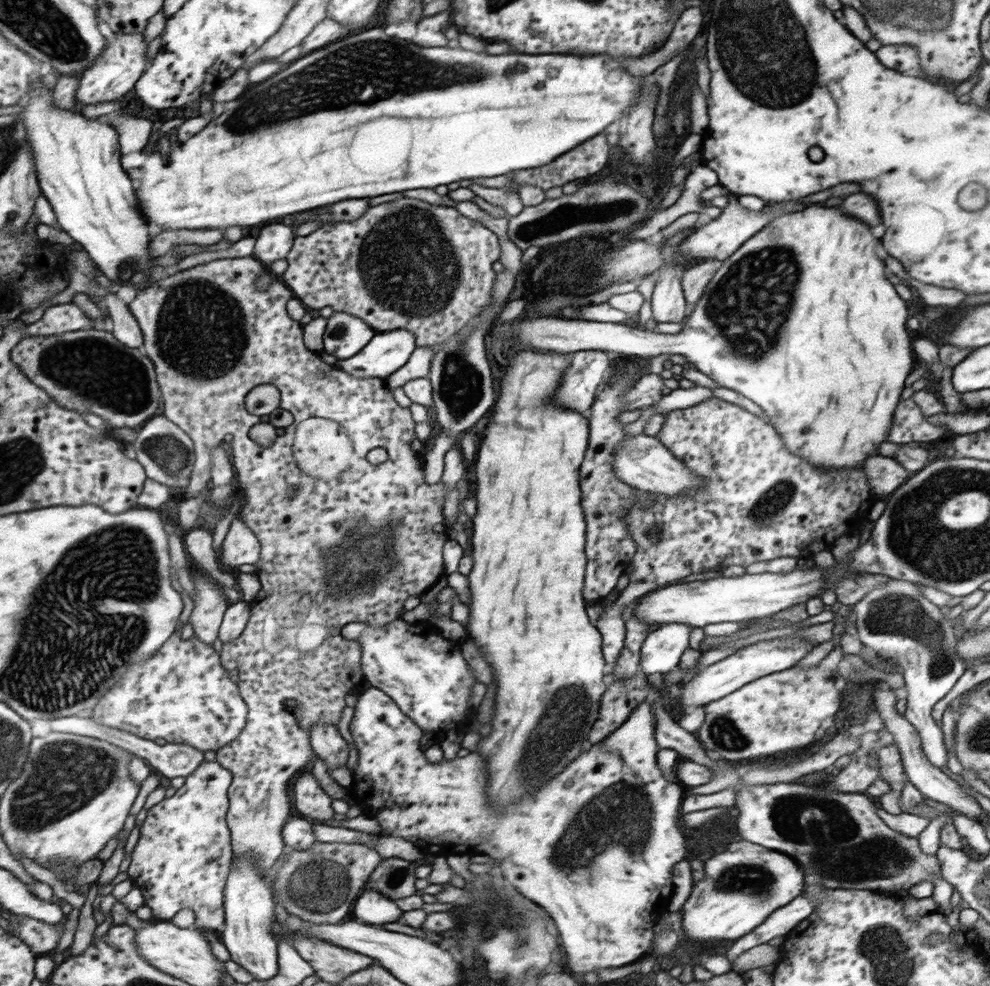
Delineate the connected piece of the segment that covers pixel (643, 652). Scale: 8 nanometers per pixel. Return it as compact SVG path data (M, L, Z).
M663 624L645 636L639 653L638 668L641 672L652 677L677 667L681 653L688 648L692 627L689 624Z

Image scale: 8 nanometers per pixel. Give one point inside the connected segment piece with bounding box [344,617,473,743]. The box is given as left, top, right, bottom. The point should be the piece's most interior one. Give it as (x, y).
(425, 675)

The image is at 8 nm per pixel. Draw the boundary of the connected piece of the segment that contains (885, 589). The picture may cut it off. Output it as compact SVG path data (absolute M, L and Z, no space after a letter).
M892 578L883 587L875 588L875 590L863 595L863 598L852 607L852 613L856 617L856 638L861 645L873 649L876 655L889 657L899 664L903 680L905 680L905 690L907 690L903 716L917 730L927 760L935 768L945 770L947 768L947 750L943 747L943 734L940 728L935 725L935 720L932 720L930 713L935 702L951 690L957 678L963 674L966 668L963 661L954 652L956 638L954 637L952 621L945 619L937 606L934 606L919 594L918 586L905 580Z

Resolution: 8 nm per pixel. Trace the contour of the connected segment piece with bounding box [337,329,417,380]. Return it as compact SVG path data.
M407 330L375 332L358 355L347 360L339 360L337 367L359 379L384 380L407 362L416 343L414 334Z

